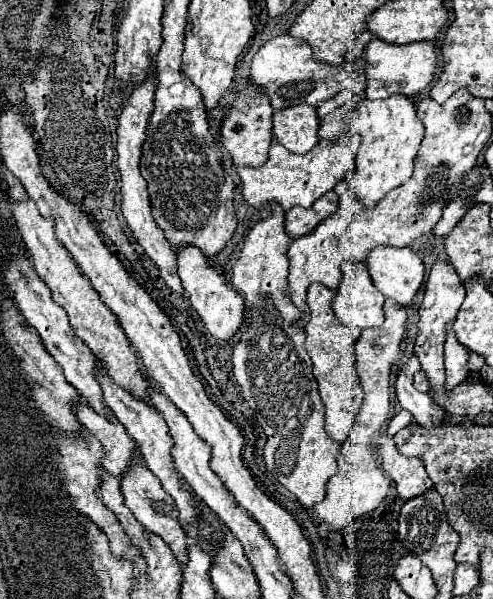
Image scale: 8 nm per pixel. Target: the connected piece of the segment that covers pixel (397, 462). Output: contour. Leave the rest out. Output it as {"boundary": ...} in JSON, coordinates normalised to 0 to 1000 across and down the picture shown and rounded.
{"boundary":[[[785,721],[769,725],[761,748],[773,765],[773,778],[801,801],[805,821],[817,835],[850,828],[878,811],[862,788],[862,775],[846,765],[817,761],[801,745],[801,728],[789,728]]]}

